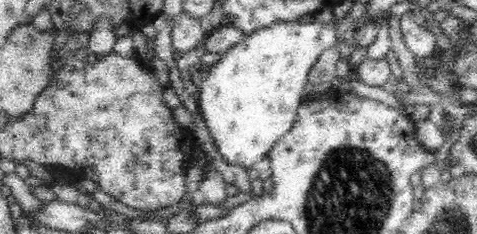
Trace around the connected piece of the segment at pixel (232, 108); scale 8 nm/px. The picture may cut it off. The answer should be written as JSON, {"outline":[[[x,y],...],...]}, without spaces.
{"outline":[[[298,20],[278,22],[245,34],[238,43],[222,54],[224,56],[217,63],[210,66],[207,77],[198,88],[199,98],[196,101],[217,151],[230,165],[251,168],[254,163],[264,159],[277,139],[292,129],[300,103],[309,91],[311,69],[326,49],[339,44],[336,30],[330,24],[318,21],[302,23]]]}

